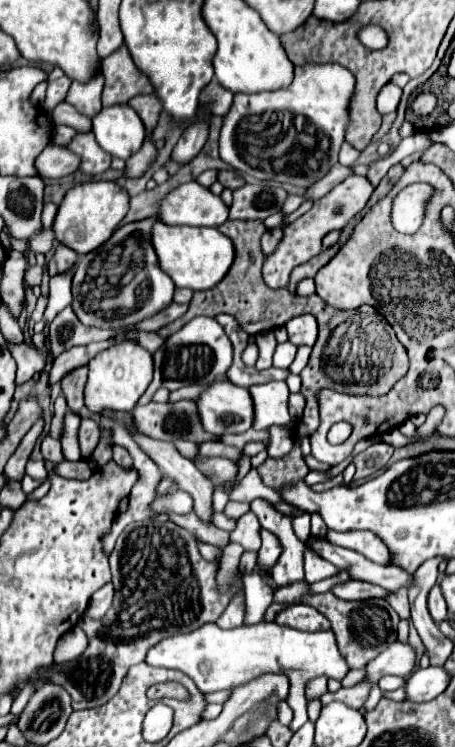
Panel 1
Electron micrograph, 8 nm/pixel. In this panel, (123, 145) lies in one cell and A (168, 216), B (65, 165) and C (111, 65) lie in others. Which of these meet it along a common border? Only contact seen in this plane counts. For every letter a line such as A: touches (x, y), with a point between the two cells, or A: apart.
A: apart
B: apart
C: touches (115, 103)

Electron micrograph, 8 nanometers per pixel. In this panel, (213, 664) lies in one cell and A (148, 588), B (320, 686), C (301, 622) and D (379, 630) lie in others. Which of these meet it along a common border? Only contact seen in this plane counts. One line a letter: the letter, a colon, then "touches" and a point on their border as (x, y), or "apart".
A: touches (175, 635)
B: touches (311, 679)
C: touches (300, 629)
D: touches (339, 649)

